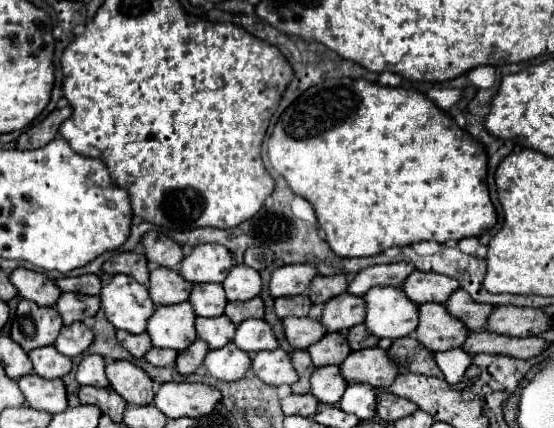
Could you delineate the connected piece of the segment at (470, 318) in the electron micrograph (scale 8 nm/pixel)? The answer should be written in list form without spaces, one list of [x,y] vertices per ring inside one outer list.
[[[458,288],[446,302],[446,308],[450,310],[452,316],[456,316],[458,320],[462,320],[466,324],[466,328],[470,328],[472,332],[482,332],[486,328],[486,320],[492,312],[492,304],[478,304],[470,298],[470,294],[466,294],[466,290]]]

